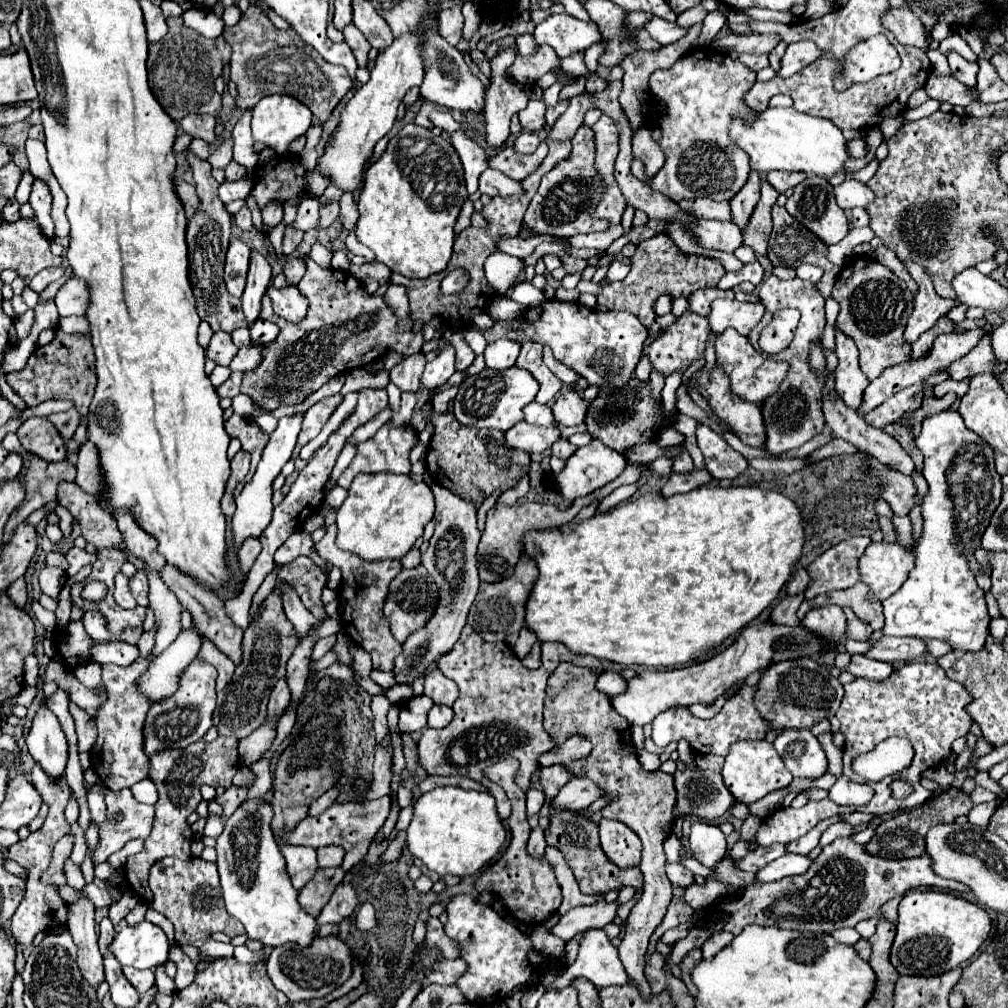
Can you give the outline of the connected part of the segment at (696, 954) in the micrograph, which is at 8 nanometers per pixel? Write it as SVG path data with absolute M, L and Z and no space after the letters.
M692 950L692 952L680 962L680 966L682 966L682 980L684 980L684 984L688 986L688 992L690 992L692 996L696 996L696 988L694 988L692 978L690 978L690 972L692 972L692 968L694 968L696 964L700 964L700 962L702 962L702 952L700 952L700 950Z

